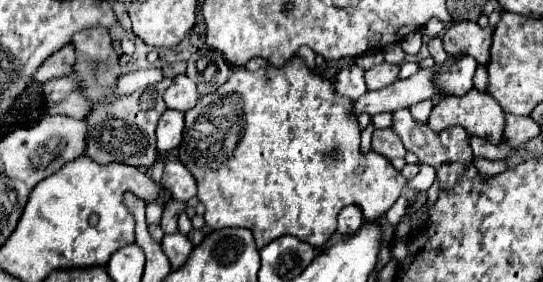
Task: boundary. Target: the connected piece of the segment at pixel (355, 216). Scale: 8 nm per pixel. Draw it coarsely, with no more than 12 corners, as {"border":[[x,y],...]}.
{"border":[[360,206],[338,214],[338,232],[352,236],[362,226]]}

